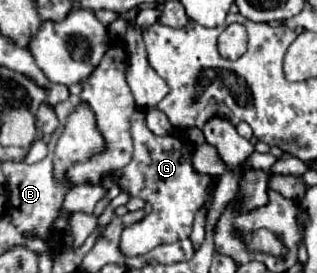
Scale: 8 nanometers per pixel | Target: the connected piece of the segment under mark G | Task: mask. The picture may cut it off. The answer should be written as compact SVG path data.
M135 111L131 117L131 135L135 143L133 161L117 171L121 175L121 187L131 197L141 197L153 205L152 211L140 222L126 227L120 236L119 249L125 257L141 257L163 243L175 243L191 235L195 213L201 205L209 205L215 179L209 175L197 175L191 165L191 147L183 139L173 135L159 137L145 125L145 113Z

